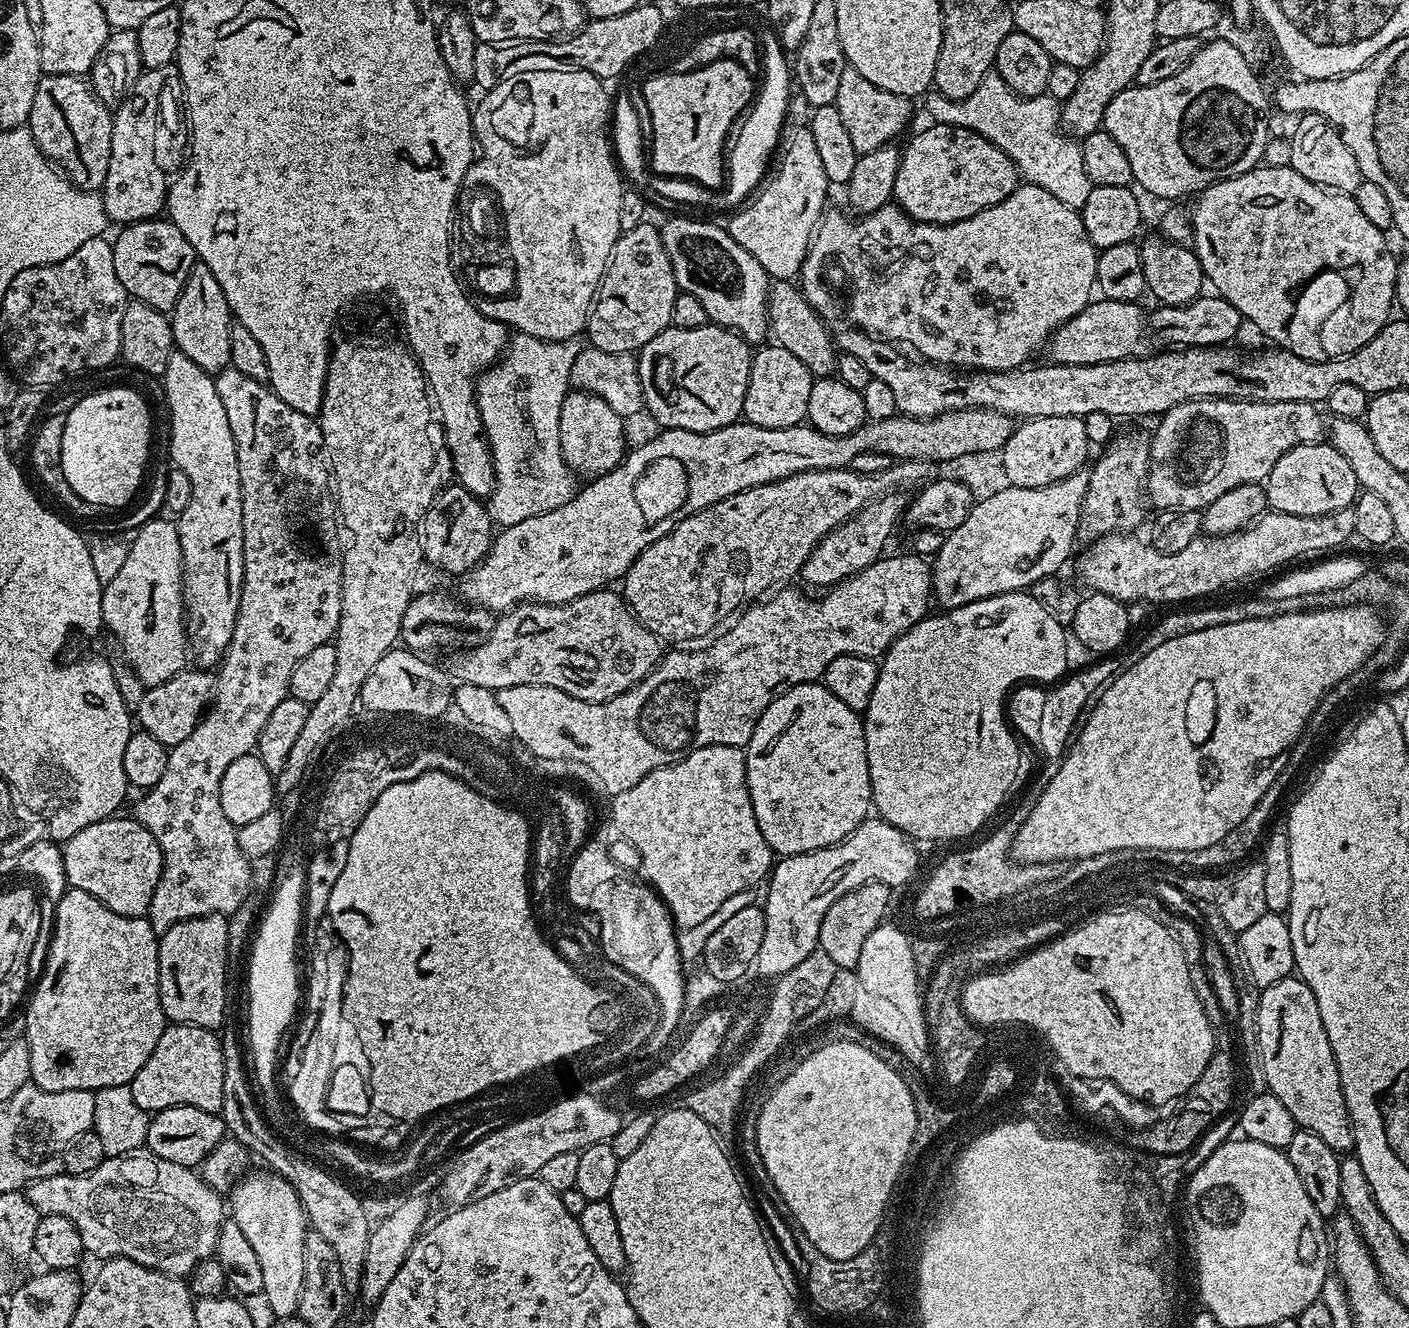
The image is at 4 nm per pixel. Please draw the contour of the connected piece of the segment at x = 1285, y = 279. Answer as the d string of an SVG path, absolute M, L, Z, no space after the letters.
M1257 166L1251 172L1246 174L1238 174L1229 180L1219 180L1216 184L1212 184L1203 192L1195 197L1196 209L1192 208L1191 225L1194 230L1194 251L1196 257L1200 260L1200 265L1204 271L1207 283L1214 287L1215 295L1226 298L1226 302L1230 302L1230 306L1234 306L1240 311L1241 317L1245 321L1248 320L1261 332L1264 336L1269 336L1273 345L1279 346L1282 342L1288 342L1288 336L1292 338L1292 353L1298 358L1306 358L1307 360L1322 360L1322 350L1320 344L1314 342L1314 336L1308 338L1308 334L1314 334L1314 328L1318 330L1318 324L1312 326L1312 330L1286 330L1286 322L1288 316L1292 312L1292 288L1298 284L1298 274L1310 274L1314 272L1314 264L1306 262L1306 258L1314 258L1314 256L1350 256L1350 258L1376 258L1380 254L1382 244L1390 244L1389 237L1385 235L1381 228L1374 226L1374 222L1366 219L1362 210L1358 210L1358 202L1355 195L1345 194L1342 192L1334 192L1329 189L1318 186L1314 182L1310 182L1306 178L1302 178L1302 174L1298 174L1293 168L1269 168L1267 166Z

